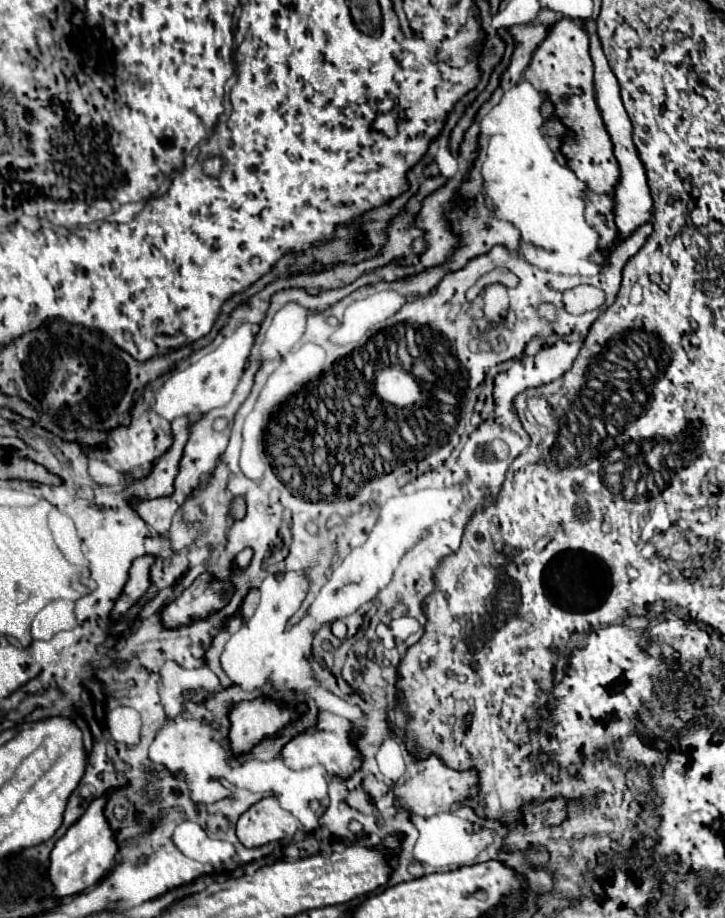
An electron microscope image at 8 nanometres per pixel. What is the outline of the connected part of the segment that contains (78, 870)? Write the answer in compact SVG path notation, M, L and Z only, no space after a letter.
M108 795L92 799L88 809L80 815L80 819L56 841L50 853L50 867L48 867L48 879L54 885L52 891L54 899L64 899L86 891L112 869L112 863L118 855L118 841L110 821L104 815L106 803L108 803Z

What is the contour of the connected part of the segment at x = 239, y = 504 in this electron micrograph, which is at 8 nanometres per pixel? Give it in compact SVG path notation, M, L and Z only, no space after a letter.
M236 497L236 499L230 503L230 517L232 517L234 521L240 521L240 519L244 519L244 515L246 515L246 501L244 501L242 497Z

